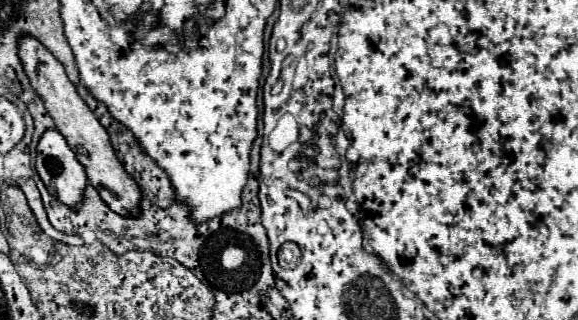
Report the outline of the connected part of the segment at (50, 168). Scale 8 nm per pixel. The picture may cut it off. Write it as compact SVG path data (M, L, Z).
M49 129L49 131L43 133L37 151L39 153L37 153L35 167L37 167L37 173L39 173L41 181L45 183L47 191L53 193L61 203L65 203L69 209L75 211L85 201L85 187L89 185L85 167L77 161L75 153L71 151L71 147L63 139L63 135L59 131L55 131L55 129Z

